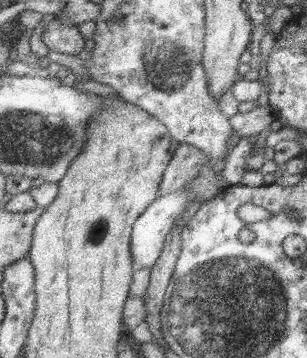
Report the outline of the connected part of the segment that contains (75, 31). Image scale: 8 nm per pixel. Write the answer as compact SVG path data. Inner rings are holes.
M58 17L49 18L44 23L42 38L53 53L77 56L85 49L87 41L77 25L65 23Z

